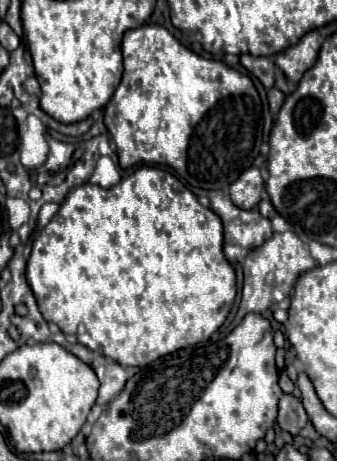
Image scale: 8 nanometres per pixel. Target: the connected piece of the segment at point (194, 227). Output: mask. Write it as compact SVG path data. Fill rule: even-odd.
M144 165L110 189L102 189L98 185L84 183L84 185L72 189L72 193L68 193L68 197L62 201L62 205L58 209L58 215L58 221L52 219L46 227L42 227L38 231L38 235L32 243L32 253L30 253L28 267L26 267L26 279L38 301L38 307L40 307L40 313L44 315L44 319L48 323L56 323L64 335L76 335L78 343L86 345L90 351L100 351L102 355L112 357L116 363L120 363L124 367L144 367L152 361L156 361L158 357L164 357L178 349L186 349L196 343L208 341L212 337L212 333L218 331L218 327L226 321L228 311L236 297L236 275L234 275L232 265L228 263L228 259L222 253L222 245L224 245L222 221L220 221L220 217L216 217L216 213L212 213L212 209L202 207L198 203L198 199L194 197L194 193L188 191L170 171Z

